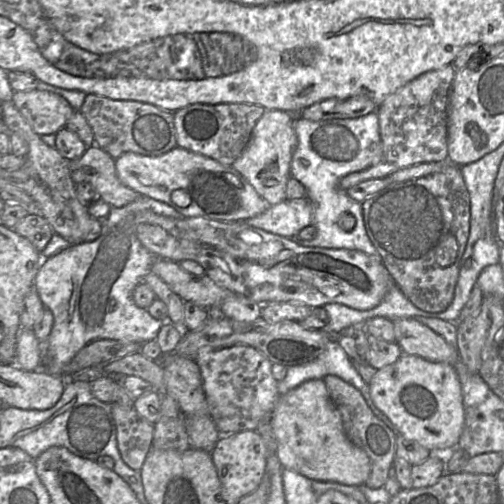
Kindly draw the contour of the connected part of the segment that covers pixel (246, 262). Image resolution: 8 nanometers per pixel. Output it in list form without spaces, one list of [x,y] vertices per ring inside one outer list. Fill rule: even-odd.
[[[151,210],[138,212],[136,235],[156,257],[181,262],[194,260],[218,285],[261,305],[298,302],[314,307],[339,303],[369,310],[383,300],[394,284],[380,260],[350,249],[306,247],[287,238],[247,225],[227,224],[203,217],[171,218]]]

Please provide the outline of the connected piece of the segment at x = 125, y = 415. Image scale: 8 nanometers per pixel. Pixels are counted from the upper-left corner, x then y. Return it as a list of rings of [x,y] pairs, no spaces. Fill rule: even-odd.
[[[112,403],[117,446],[123,461],[140,470],[152,448],[154,425],[139,415],[134,407]]]

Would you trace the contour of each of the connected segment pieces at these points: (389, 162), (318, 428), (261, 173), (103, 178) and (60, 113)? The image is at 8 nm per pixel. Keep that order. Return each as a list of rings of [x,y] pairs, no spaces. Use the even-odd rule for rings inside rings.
[[[453,65],[425,72],[390,94],[377,108],[379,129],[383,143],[381,160],[362,171],[348,174],[341,178],[339,186],[343,190],[355,186],[365,180],[384,178],[393,172],[425,162],[439,162],[448,159],[448,113],[452,82],[455,77]]]
[[[323,379],[308,380],[281,395],[271,413],[276,455],[283,468],[317,481],[337,482],[349,486],[364,485],[371,473],[367,453],[353,444],[345,434],[341,415],[333,403]]]
[[[266,110],[257,122],[245,150],[232,164],[269,206],[287,199],[286,186],[291,177],[291,160],[297,146],[294,121],[295,117],[288,112]]]
[[[90,145],[84,154],[71,161],[72,169],[80,168],[88,174],[88,181],[96,190],[98,198],[113,208],[125,206],[140,196],[124,185],[117,174],[115,159],[97,145]]]
[[[38,89],[15,91],[12,103],[38,135],[56,134],[75,111],[61,95]]]

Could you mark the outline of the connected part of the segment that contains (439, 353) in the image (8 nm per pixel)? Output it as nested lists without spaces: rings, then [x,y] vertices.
[[[398,318],[393,320],[395,342],[403,354],[417,355],[432,362],[444,362],[454,365],[460,359],[457,347],[447,341],[431,328],[421,324],[416,318]]]

